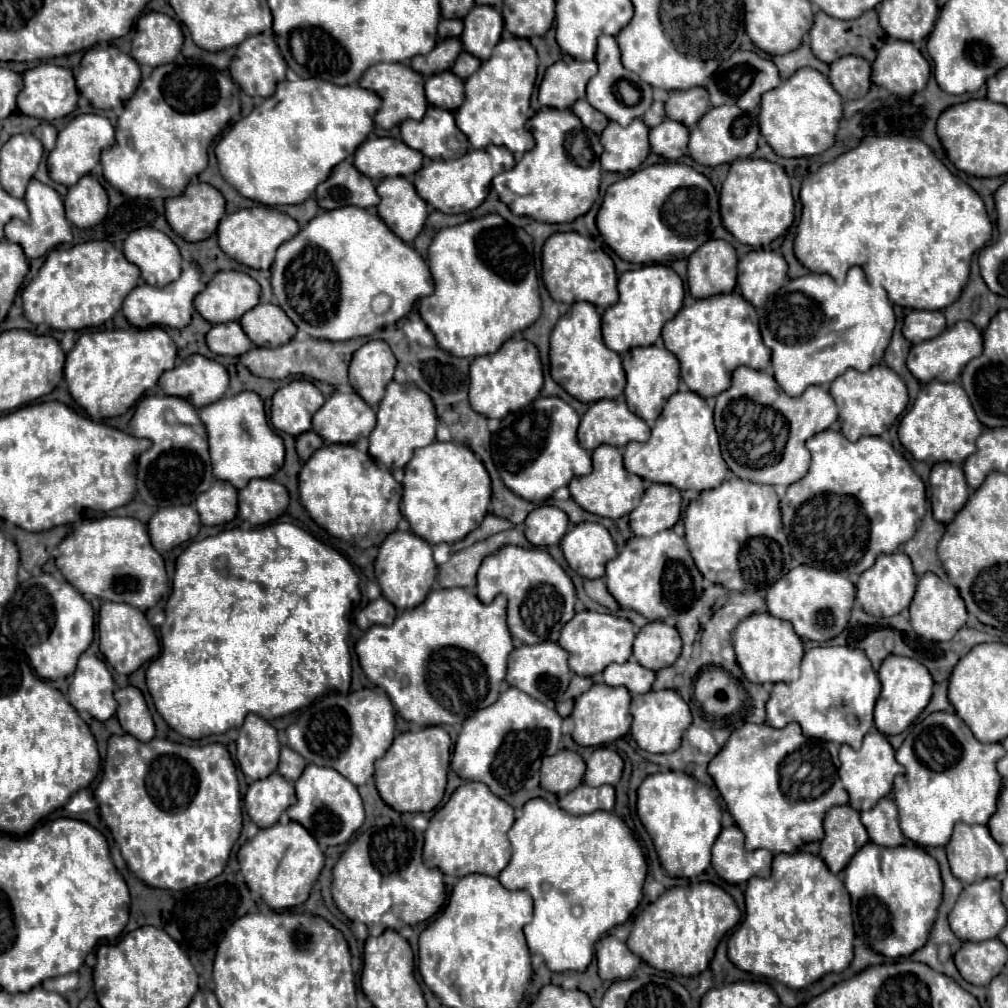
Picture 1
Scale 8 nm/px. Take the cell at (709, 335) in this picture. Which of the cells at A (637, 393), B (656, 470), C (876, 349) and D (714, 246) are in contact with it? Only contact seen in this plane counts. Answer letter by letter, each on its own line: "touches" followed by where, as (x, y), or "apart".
A: touches (671, 352)
B: touches (696, 393)
C: touches (763, 342)
D: touches (714, 295)

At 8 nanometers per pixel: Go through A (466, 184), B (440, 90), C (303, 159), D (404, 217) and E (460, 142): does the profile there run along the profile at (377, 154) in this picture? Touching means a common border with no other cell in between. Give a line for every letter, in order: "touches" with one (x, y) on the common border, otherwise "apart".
A: touches (420, 168)
B: apart
C: touches (359, 146)
D: touches (392, 177)
E: touches (410, 146)

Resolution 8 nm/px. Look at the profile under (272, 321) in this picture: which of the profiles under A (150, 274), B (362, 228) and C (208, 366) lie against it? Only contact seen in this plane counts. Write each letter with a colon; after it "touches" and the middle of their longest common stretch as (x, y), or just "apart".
A: apart
B: touches (285, 313)
C: apart

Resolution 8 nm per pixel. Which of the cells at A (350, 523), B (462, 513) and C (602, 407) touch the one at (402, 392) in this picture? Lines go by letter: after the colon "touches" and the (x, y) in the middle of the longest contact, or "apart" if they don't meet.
A: touches (376, 461)
B: touches (415, 450)
C: apart

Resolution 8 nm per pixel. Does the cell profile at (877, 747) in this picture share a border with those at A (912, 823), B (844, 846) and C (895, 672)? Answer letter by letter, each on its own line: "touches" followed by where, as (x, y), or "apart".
A: touches (897, 774)
B: touches (854, 808)
C: touches (880, 732)

